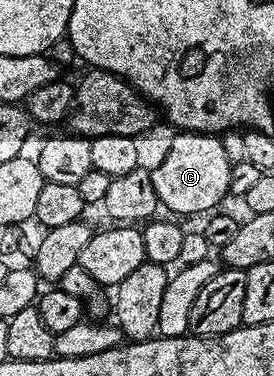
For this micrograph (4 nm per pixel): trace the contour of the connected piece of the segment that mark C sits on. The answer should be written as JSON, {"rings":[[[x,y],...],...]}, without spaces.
{"rings":[[[179,132],[166,155],[151,170],[159,204],[175,216],[207,214],[215,210],[215,206],[229,194],[230,165],[219,136],[207,132]]]}

